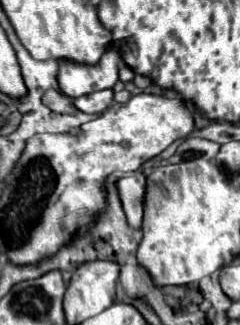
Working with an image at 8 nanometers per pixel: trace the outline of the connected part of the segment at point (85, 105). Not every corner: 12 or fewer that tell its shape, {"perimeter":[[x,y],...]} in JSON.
{"perimeter":[[112,89],[96,91],[74,101],[82,113],[104,113],[112,103]]}

